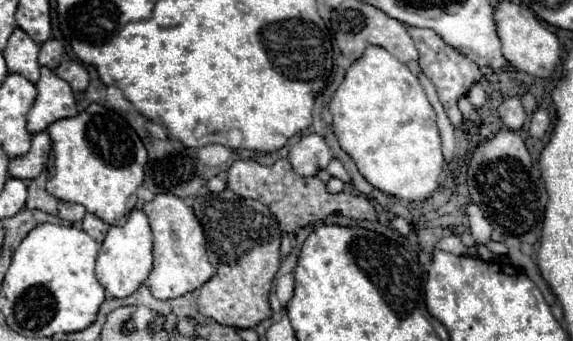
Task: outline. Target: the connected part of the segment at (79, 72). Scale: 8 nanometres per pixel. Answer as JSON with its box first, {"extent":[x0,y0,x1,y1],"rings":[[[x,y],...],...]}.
{"extent":[54,61,90,93],"rings":[[[64,61],[64,63],[60,63],[60,67],[58,67],[54,73],[56,73],[60,79],[64,79],[64,81],[72,87],[74,93],[86,91],[88,81],[90,81],[88,71],[86,71],[84,65],[78,63],[78,61]]]}

